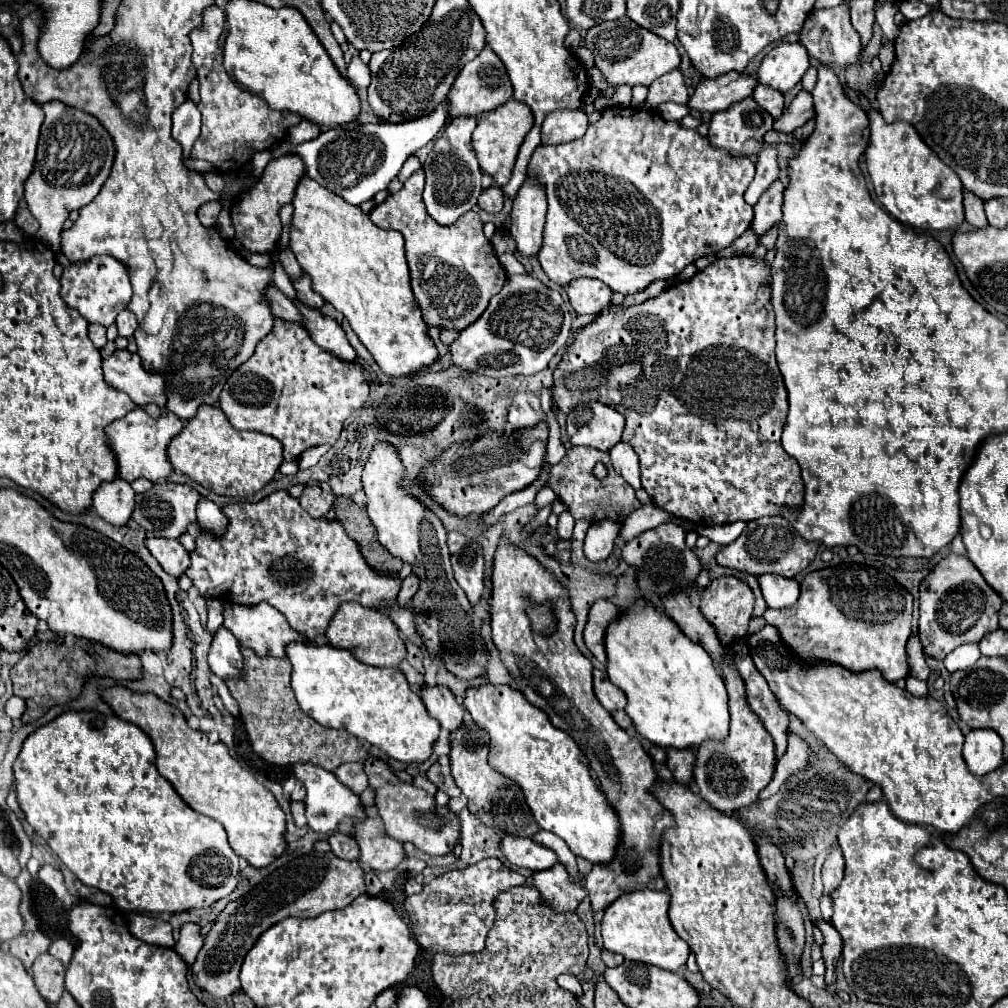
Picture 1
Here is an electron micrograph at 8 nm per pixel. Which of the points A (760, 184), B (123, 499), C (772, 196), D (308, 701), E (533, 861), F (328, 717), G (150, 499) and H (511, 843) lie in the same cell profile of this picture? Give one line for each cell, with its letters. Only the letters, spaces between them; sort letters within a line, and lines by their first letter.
A
B
C
D F
E H
G

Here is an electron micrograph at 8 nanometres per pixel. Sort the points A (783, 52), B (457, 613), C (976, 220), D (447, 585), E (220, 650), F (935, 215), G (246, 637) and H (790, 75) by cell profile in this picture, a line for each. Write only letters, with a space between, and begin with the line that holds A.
A H
B D
C
E
F
G

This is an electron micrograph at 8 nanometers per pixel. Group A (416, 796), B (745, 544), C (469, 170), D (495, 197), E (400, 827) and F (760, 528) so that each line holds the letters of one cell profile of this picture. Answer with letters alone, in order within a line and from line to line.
A E
B F
C
D

